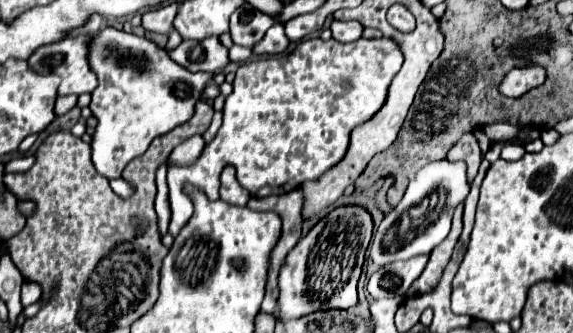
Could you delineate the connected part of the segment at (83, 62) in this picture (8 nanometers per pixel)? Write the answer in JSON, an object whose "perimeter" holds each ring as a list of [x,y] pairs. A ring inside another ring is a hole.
{"perimeter":[[[80,35],[42,45],[30,55],[28,65],[36,73],[60,75],[62,83],[58,95],[92,93],[98,87],[98,81],[86,59],[86,43],[88,35]]]}

